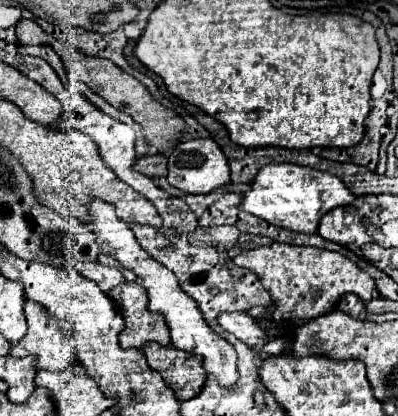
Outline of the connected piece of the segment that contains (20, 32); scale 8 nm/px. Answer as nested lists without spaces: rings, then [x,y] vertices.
[[[20,20],[16,24],[16,36],[20,44],[32,44],[32,46],[40,46],[40,44],[50,44],[50,36],[34,22],[34,20]]]

